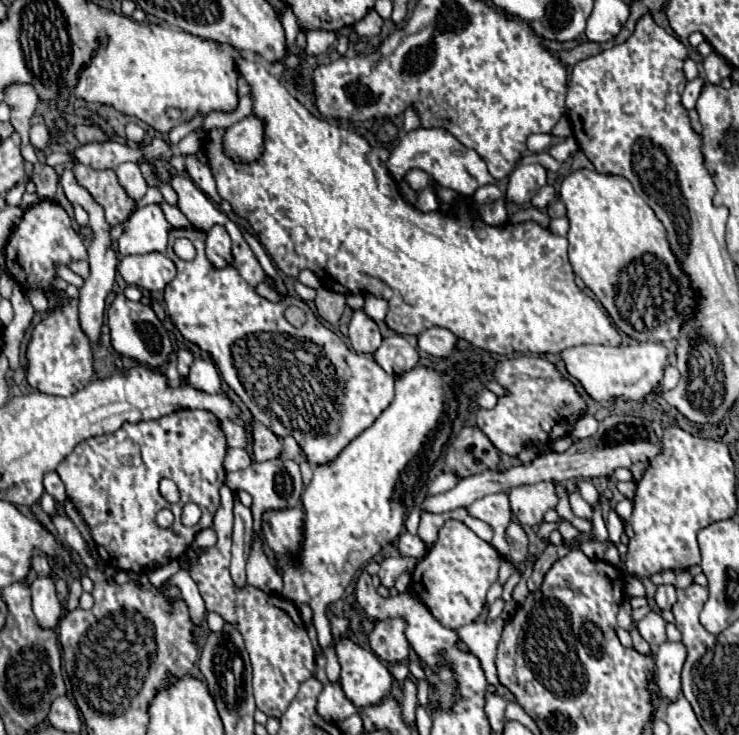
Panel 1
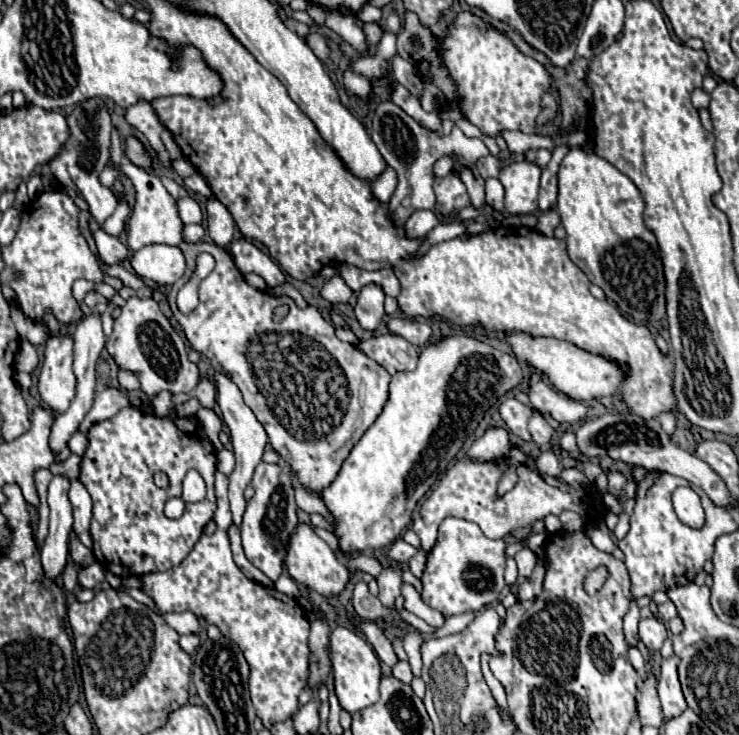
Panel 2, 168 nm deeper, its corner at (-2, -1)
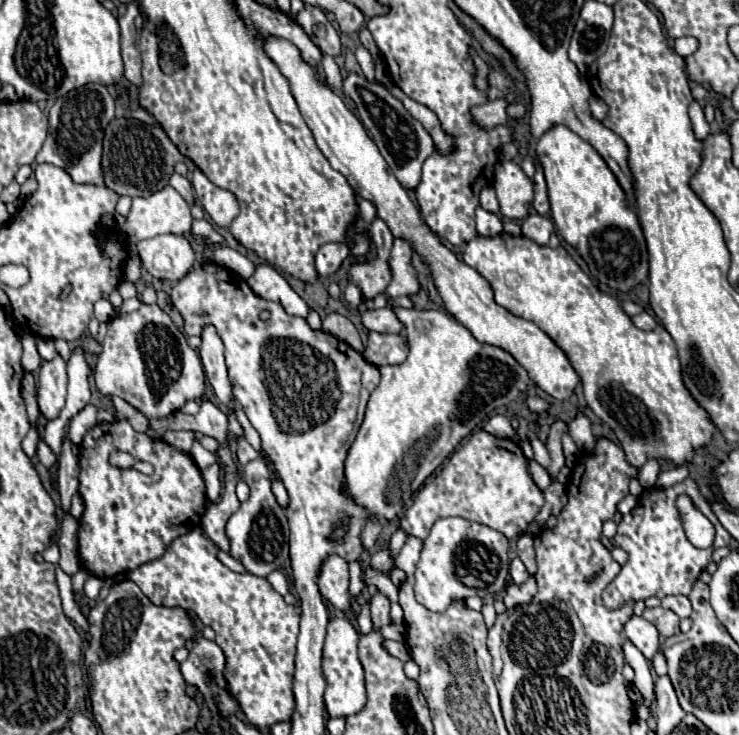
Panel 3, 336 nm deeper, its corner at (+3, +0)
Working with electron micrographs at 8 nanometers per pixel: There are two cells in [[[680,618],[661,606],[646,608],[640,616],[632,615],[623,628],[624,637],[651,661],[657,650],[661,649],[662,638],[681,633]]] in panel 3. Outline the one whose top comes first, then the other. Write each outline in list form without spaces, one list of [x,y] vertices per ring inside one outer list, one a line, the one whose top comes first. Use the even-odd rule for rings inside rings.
[[[661,606],[644,609],[642,617],[654,624],[662,638],[672,637],[681,633],[679,629],[680,618],[667,608]]]
[[[632,615],[623,628],[624,637],[642,652],[643,656],[651,661],[657,650],[661,649],[662,637],[652,622],[642,615]]]

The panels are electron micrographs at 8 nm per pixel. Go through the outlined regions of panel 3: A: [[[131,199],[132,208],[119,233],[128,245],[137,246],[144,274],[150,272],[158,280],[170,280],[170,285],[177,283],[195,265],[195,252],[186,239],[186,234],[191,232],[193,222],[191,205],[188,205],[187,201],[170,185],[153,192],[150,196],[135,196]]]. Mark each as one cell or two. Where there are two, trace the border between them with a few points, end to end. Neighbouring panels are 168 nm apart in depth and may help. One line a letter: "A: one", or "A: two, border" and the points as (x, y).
A: two, border (185, 237), (178, 234), (159, 234), (142, 239), (136, 245)

